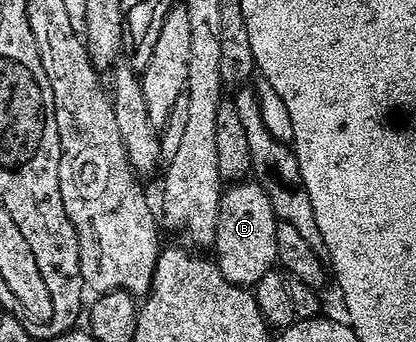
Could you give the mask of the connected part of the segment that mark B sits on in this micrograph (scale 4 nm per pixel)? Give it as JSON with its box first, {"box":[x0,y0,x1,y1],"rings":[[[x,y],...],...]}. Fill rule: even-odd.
{"box":[213,182,277,286],"rings":[[[235,182],[222,189],[217,210],[213,259],[229,282],[253,286],[277,264],[277,217],[257,182]]]}

